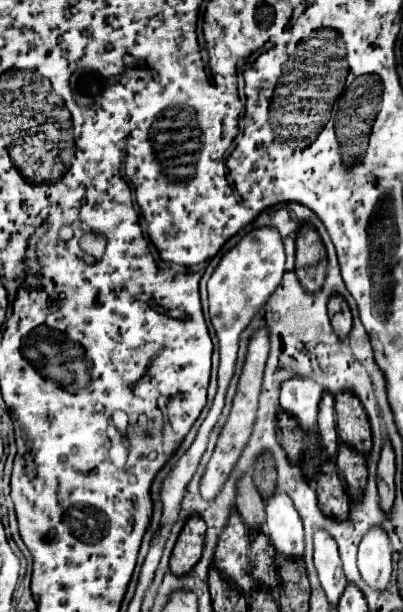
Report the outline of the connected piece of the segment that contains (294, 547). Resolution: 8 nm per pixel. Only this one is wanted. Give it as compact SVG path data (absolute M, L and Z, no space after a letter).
M276 488L266 498L266 524L264 532L274 544L278 554L298 558L304 552L304 528L302 518L290 500L280 488Z

